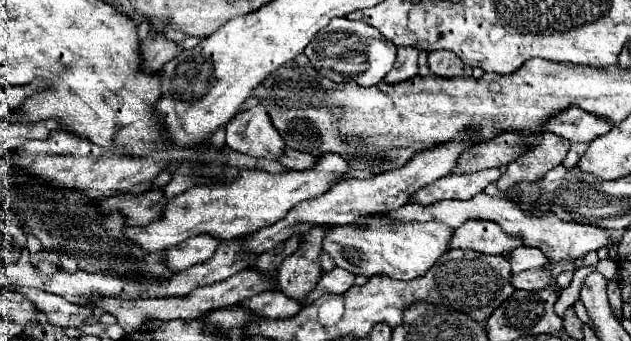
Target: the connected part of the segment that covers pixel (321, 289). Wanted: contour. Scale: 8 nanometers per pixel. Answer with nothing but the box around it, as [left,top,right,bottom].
[304,267,354,303]

